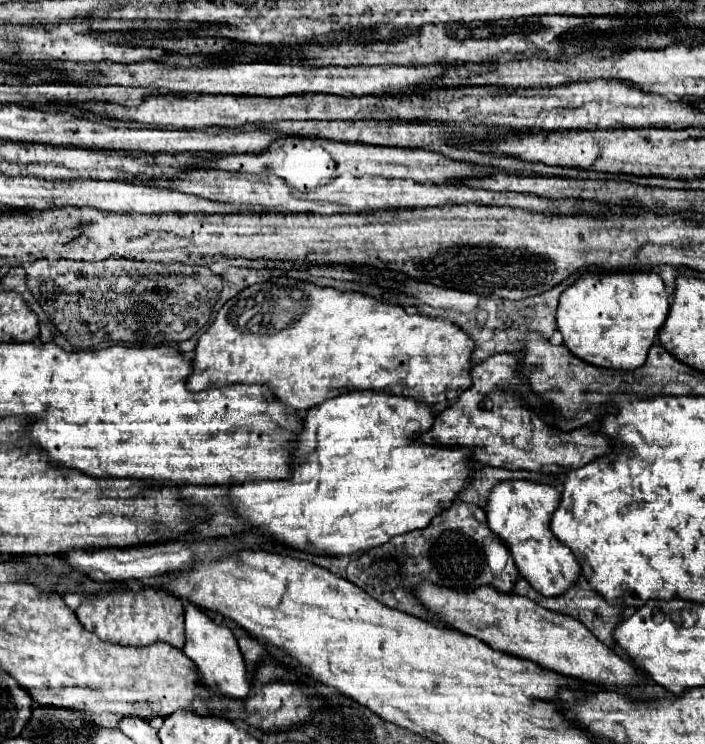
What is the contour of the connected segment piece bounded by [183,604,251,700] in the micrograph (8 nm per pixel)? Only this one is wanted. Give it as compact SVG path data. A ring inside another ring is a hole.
M187 604L185 608L187 608L185 610L185 638L187 638L187 642L183 646L183 654L195 662L199 680L217 694L223 694L223 696L229 696L235 700L245 700L249 696L251 682L247 678L245 662L239 652L233 632L227 626L213 622L195 604Z

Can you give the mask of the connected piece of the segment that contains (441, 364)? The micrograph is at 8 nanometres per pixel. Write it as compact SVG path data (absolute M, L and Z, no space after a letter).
M275 278L253 284L223 304L195 346L187 390L199 392L237 382L265 384L279 402L293 410L307 410L347 390L407 394L407 398L425 404L447 404L455 402L459 394L471 386L471 350L473 340L449 320L407 314L401 306L381 304L359 292L339 292L301 280Z

